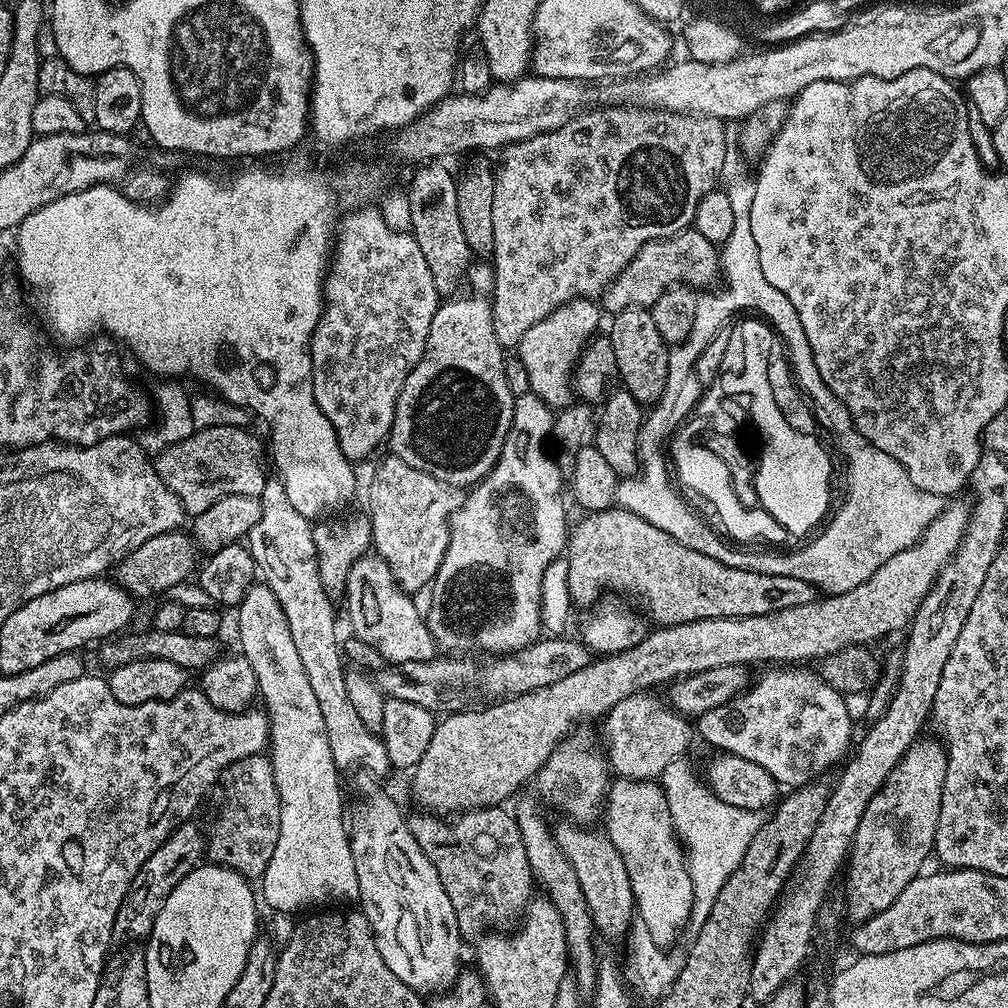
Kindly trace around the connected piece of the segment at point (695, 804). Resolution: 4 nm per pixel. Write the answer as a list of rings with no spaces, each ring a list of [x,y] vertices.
[[[681,758],[670,762],[659,775],[658,783],[664,792],[666,806],[670,806],[674,830],[680,843],[684,845],[688,873],[694,890],[691,923],[698,926],[706,922],[710,906],[714,906],[718,898],[718,890],[726,886],[726,878],[730,878],[730,874],[738,870],[738,862],[742,862],[746,846],[750,846],[750,842],[754,842],[754,834],[758,834],[762,816],[760,812],[726,806],[726,802],[722,802],[722,798],[718,798],[708,789],[707,783],[686,761],[687,759]]]

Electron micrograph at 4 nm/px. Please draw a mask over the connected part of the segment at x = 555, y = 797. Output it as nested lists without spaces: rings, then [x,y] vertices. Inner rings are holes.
[[[580,726],[564,737],[552,751],[552,756],[540,767],[534,777],[536,792],[548,804],[553,804],[560,812],[565,812],[569,821],[585,826],[601,815],[601,805],[605,803],[610,787],[609,762],[596,749],[596,740],[588,726]]]

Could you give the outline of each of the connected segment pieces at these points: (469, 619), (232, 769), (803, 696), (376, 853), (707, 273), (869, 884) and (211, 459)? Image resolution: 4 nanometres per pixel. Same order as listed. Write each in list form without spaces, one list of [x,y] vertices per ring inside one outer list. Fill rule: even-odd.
[[[532,391],[516,397],[512,429],[502,446],[499,458],[496,459],[496,464],[488,471],[487,476],[465,495],[459,510],[452,515],[452,519],[448,522],[450,526],[450,542],[448,543],[446,554],[442,558],[442,566],[438,566],[438,574],[433,578],[430,585],[432,601],[429,602],[428,608],[426,604],[428,629],[431,630],[432,637],[436,640],[437,649],[443,650],[445,653],[511,654],[522,650],[528,644],[535,643],[541,635],[540,587],[542,586],[542,578],[546,574],[546,566],[550,566],[550,562],[561,559],[562,553],[567,549],[570,535],[570,523],[568,524],[568,516],[564,513],[564,500],[560,497],[560,479],[562,479],[562,473],[555,459],[550,455],[549,445],[547,444],[548,448],[544,445],[544,439],[547,441],[552,435],[553,419],[554,409],[544,402],[542,398],[534,395]]]
[[[267,755],[247,756],[229,766],[223,774],[223,779],[224,793],[216,800],[216,808],[220,811],[220,825],[213,830],[212,836],[210,832],[207,837],[207,859],[213,864],[221,864],[223,868],[229,868],[242,874],[249,882],[259,881],[266,866],[270,866],[274,846],[278,846],[280,799],[278,798],[278,786],[274,782],[274,766]]]
[[[772,666],[761,671],[764,673],[757,680],[755,677],[754,682],[749,683],[739,696],[722,706],[714,706],[714,710],[706,710],[706,714],[695,721],[694,728],[699,739],[704,739],[710,747],[716,748],[712,750],[729,752],[738,758],[758,762],[758,766],[762,766],[762,770],[773,776],[780,786],[803,786],[813,774],[824,774],[820,772],[834,767],[836,763],[839,765],[849,755],[853,743],[852,716],[844,701],[847,699],[845,693],[831,688],[817,671],[812,669],[811,672],[808,668],[811,667]]]
[[[372,792],[353,812],[351,809],[348,841],[354,854],[354,870],[358,874],[358,908],[369,920],[382,962],[386,962],[390,971],[416,992],[447,992],[462,971],[462,937],[458,930],[458,918],[454,914],[454,906],[450,906],[450,897],[446,894],[442,878],[438,878],[438,870],[434,870],[430,858],[426,858],[414,838],[409,817],[404,817],[403,810],[386,793]]]
[[[694,227],[684,228],[678,234],[668,236],[665,240],[649,240],[644,244],[642,250],[638,250],[638,254],[634,254],[634,258],[624,267],[622,274],[618,274],[618,278],[614,278],[612,285],[603,292],[602,308],[608,314],[615,314],[627,308],[651,309],[652,304],[658,302],[658,298],[662,298],[662,294],[671,284],[686,284],[690,288],[704,290],[717,283],[721,272],[720,248],[707,241],[702,234],[696,232]]]
[[[921,738],[914,741],[910,746],[910,750],[906,750],[906,754],[898,762],[898,766],[894,766],[894,770],[886,778],[886,782],[878,790],[878,794],[874,794],[874,798],[870,798],[870,802],[866,806],[866,810],[862,814],[862,822],[858,822],[858,830],[852,839],[852,850],[850,853],[850,861],[846,868],[848,870],[848,896],[846,895],[846,912],[849,917],[853,916],[853,921],[868,920],[874,914],[878,914],[882,910],[886,910],[886,906],[890,906],[890,902],[894,902],[894,898],[898,898],[898,894],[902,894],[902,890],[906,890],[906,886],[910,886],[910,882],[925,871],[924,863],[927,862],[928,856],[933,855],[936,846],[936,831],[938,830],[938,818],[942,810],[942,790],[946,782],[946,766],[948,765],[948,750],[943,743],[927,744],[927,739]]]
[[[224,425],[193,432],[190,438],[159,453],[154,463],[158,478],[175,494],[185,513],[193,517],[230,494],[259,498],[266,479],[264,460],[266,464],[265,445],[260,445],[252,430]]]

